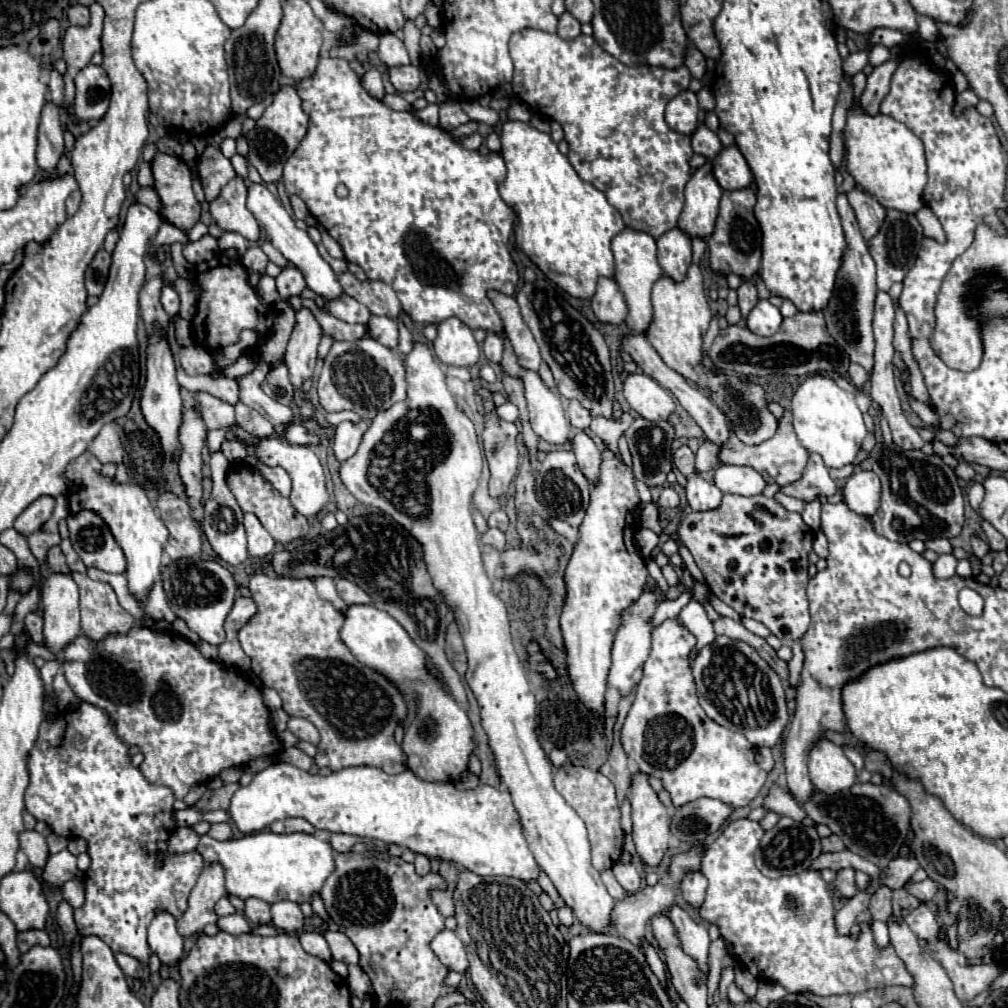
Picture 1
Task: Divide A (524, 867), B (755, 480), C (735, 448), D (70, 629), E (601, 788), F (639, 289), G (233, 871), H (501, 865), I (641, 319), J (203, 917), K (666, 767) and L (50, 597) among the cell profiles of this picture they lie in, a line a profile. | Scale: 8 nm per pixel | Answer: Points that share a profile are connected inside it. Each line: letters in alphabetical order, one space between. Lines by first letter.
A H
B
C
D L
E
F I
G
J
K

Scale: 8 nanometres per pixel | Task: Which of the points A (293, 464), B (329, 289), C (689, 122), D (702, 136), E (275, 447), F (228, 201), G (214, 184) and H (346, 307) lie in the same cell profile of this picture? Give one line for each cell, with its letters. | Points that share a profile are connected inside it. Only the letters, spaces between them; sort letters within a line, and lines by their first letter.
A E
B
C
D
F
G
H

